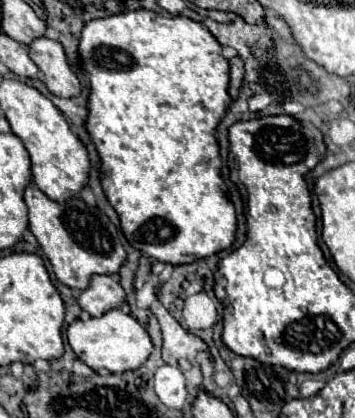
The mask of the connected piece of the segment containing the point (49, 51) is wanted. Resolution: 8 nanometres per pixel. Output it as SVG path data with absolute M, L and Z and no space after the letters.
M47 36L35 38L29 46L29 58L41 70L41 78L47 90L61 98L71 98L81 92L77 76L71 72L63 46Z

